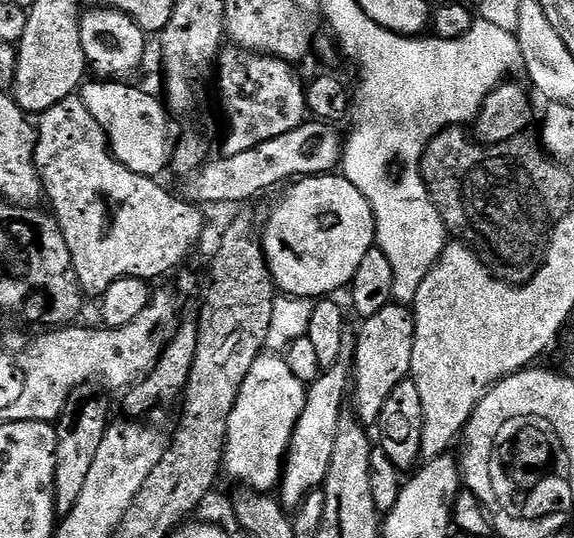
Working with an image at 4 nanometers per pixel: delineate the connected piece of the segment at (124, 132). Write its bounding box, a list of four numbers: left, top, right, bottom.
[81,79,173,178]

